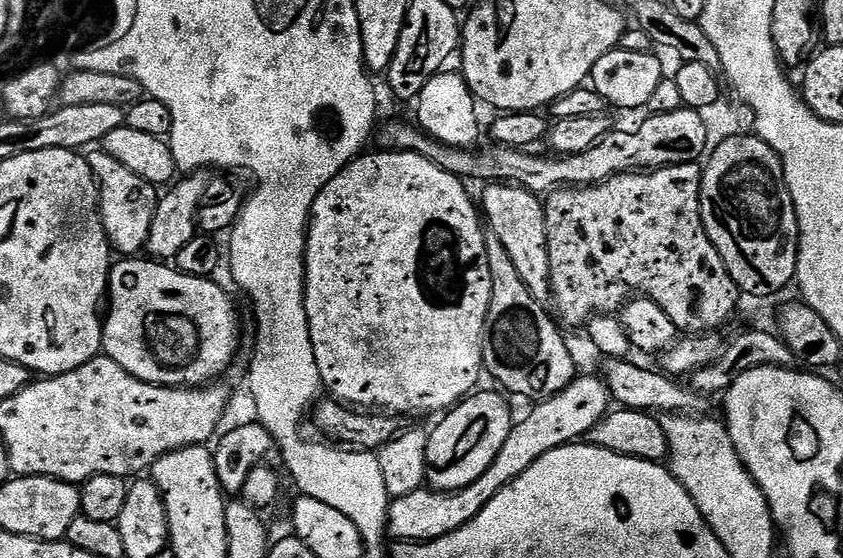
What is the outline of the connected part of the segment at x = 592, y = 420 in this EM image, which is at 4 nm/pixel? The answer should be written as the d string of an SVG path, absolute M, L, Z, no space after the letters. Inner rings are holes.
M577 375L572 383L568 384L558 394L549 400L533 403L532 408L524 417L517 419L510 430L510 438L506 438L506 446L498 450L498 458L490 462L486 474L478 478L470 486L453 492L437 492L431 487L423 486L405 496L395 497L388 506L388 534L396 542L427 542L437 540L470 522L475 518L482 506L498 494L518 474L530 470L542 454L564 444L570 444L587 437L588 431L604 417L610 410L608 387L604 385L599 375Z

